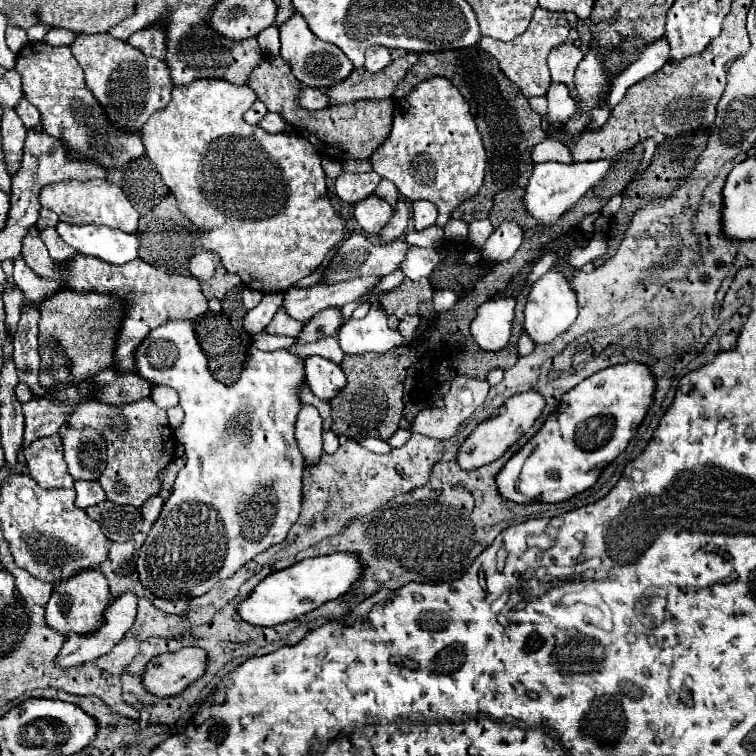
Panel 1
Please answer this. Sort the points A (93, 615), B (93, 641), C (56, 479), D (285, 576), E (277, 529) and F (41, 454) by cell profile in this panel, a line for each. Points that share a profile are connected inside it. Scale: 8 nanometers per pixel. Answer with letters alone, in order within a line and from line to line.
A
B
C F
D
E

